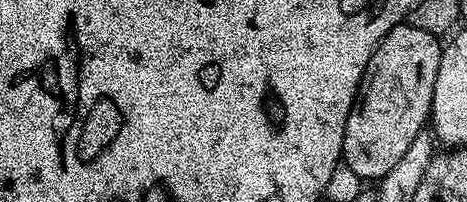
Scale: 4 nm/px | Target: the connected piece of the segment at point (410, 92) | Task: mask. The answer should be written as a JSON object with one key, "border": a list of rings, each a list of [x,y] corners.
{"border":[[[394,26],[372,52],[358,96],[344,128],[342,162],[363,180],[381,180],[408,152],[412,140],[430,122],[432,92],[443,43],[424,28]]]}

